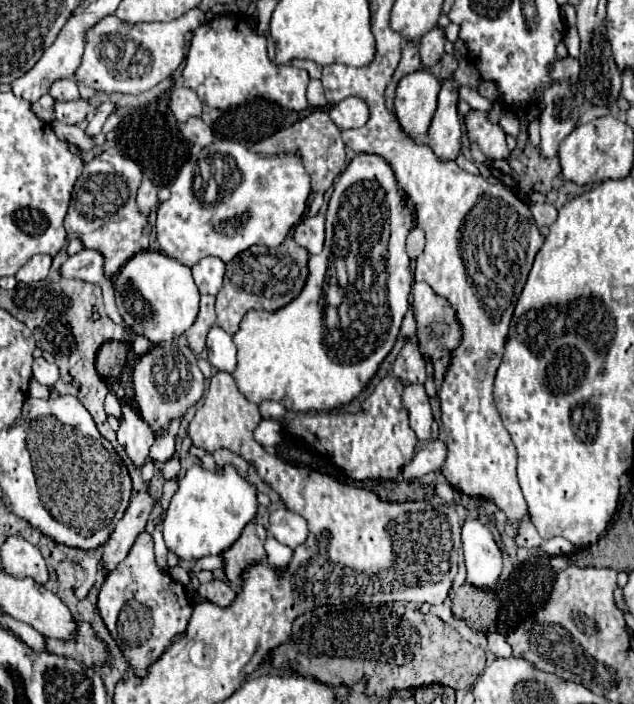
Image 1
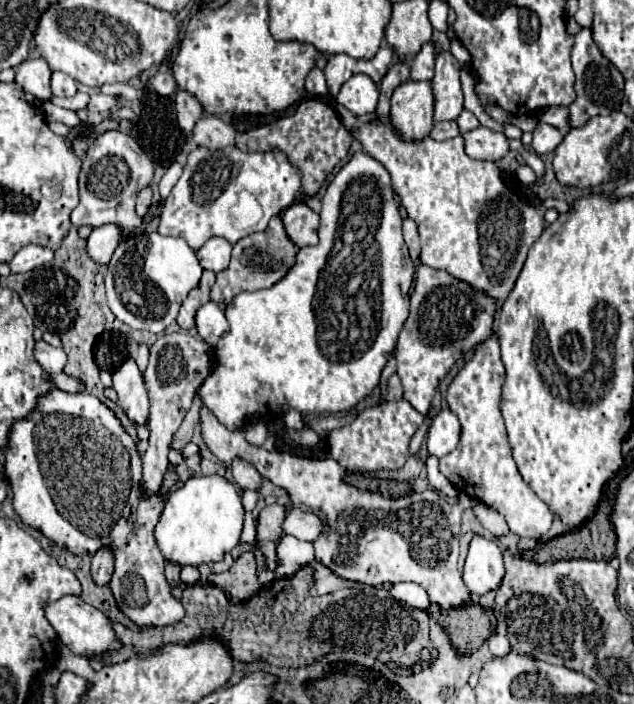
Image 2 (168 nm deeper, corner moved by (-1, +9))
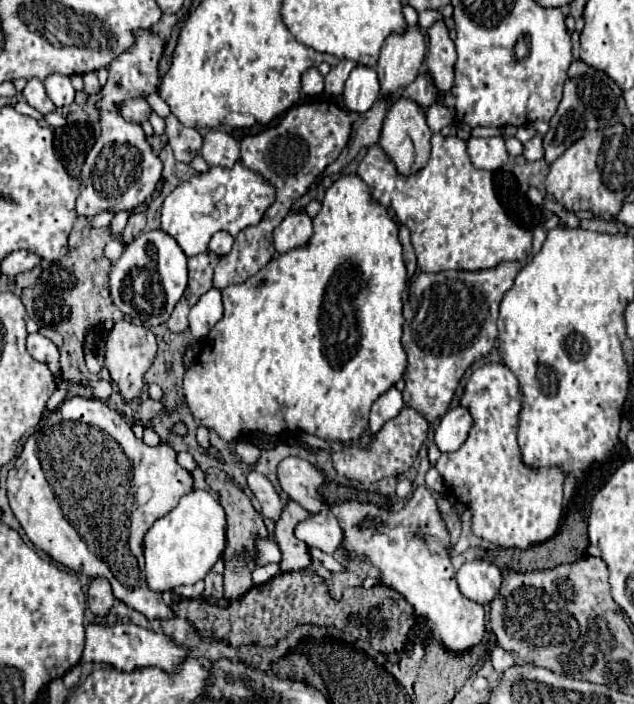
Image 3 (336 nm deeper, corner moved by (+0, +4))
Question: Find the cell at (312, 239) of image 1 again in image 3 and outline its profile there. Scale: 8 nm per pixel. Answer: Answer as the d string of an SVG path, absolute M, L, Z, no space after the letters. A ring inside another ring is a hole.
M289 213L273 233L279 255L305 245L309 237L313 237L313 221L307 213Z

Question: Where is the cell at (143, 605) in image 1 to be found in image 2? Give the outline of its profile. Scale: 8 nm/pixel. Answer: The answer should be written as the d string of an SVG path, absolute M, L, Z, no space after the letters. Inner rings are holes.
M54 388L46 396L40 396L34 412L26 420L14 424L10 432L4 472L14 492L14 510L26 526L42 532L48 540L52 540L56 546L66 548L74 556L94 556L100 548L114 550L114 576L110 588L114 592L118 608L132 622L136 622L138 626L168 626L184 618L184 608L180 600L170 594L170 586L164 578L166 562L154 538L154 526L160 518L160 512L164 510L166 494L178 480L176 466L168 466L158 494L144 496L142 458L136 442L126 434L122 422L106 404L102 404L96 396L88 392L68 394L58 388ZM34 420L42 420L42 424ZM38 460L42 464L42 470ZM138 526L144 526L142 530L146 530L146 534L138 534Z

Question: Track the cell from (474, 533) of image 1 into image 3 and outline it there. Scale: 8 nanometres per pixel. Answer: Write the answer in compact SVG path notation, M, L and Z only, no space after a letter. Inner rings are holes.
M473 559L463 563L457 571L459 591L477 603L491 603L499 595L501 569L487 559Z

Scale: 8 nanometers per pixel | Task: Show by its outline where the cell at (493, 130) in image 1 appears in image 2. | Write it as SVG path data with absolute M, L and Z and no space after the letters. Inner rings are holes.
M478 126L464 134L466 154L476 160L500 160L508 154L508 138L504 134L492 132L486 126Z

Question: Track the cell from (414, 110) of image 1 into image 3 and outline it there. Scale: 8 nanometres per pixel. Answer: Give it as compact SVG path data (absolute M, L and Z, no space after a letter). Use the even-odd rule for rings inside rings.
M401 97L395 103L391 103L391 107L387 111L379 145L393 159L399 173L411 175L411 173L419 171L427 163L429 151L431 151L431 135L433 133L431 133L427 121L425 121L425 111L415 101L411 101L407 97Z

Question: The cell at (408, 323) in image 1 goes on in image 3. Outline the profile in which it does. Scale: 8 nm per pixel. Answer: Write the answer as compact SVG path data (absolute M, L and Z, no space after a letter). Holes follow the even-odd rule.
M392 387L383 393L371 407L371 415L369 415L369 427L371 433L377 433L381 429L381 425L385 421L389 421L391 417L395 417L399 411L403 409L403 399L401 393L395 387Z

